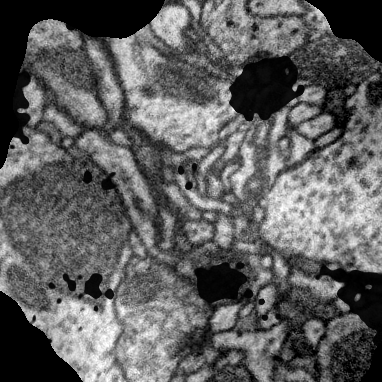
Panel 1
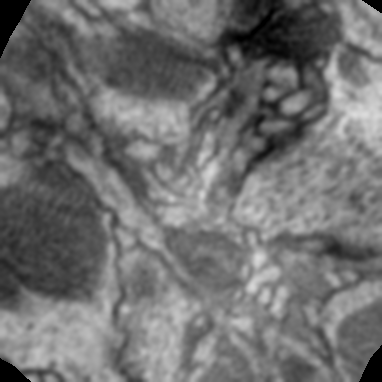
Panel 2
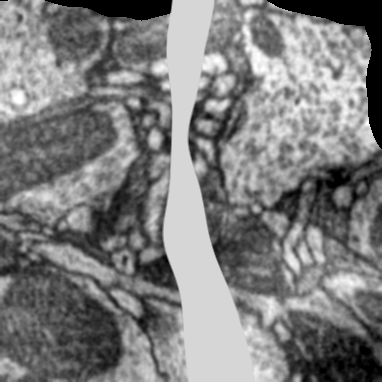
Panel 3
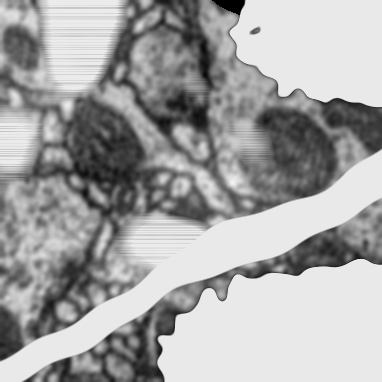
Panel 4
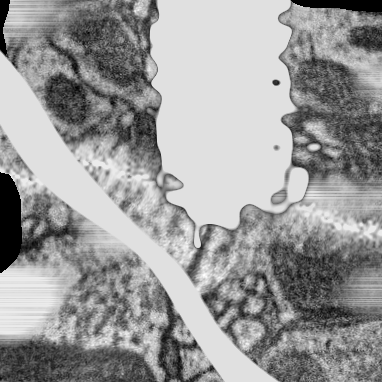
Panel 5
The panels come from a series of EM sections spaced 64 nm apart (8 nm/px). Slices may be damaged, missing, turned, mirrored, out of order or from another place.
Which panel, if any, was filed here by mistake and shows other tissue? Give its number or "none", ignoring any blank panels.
none

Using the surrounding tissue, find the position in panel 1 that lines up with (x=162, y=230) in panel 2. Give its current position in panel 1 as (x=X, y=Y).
(x=179, y=246)

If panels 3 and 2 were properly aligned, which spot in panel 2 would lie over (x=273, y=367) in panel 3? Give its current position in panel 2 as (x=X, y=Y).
(x=171, y=352)

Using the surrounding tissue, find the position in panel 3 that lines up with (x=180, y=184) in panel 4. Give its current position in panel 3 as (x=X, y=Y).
(x=122, y=269)

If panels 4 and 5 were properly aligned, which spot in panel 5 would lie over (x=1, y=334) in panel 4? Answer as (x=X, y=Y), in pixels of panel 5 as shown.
(x=131, y=381)

